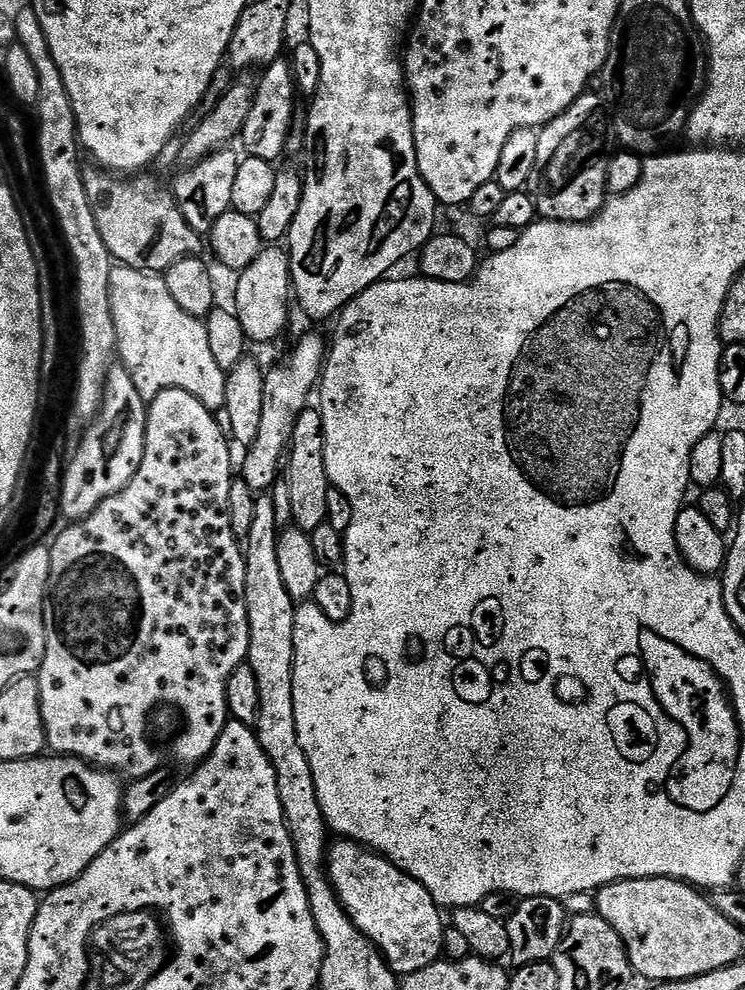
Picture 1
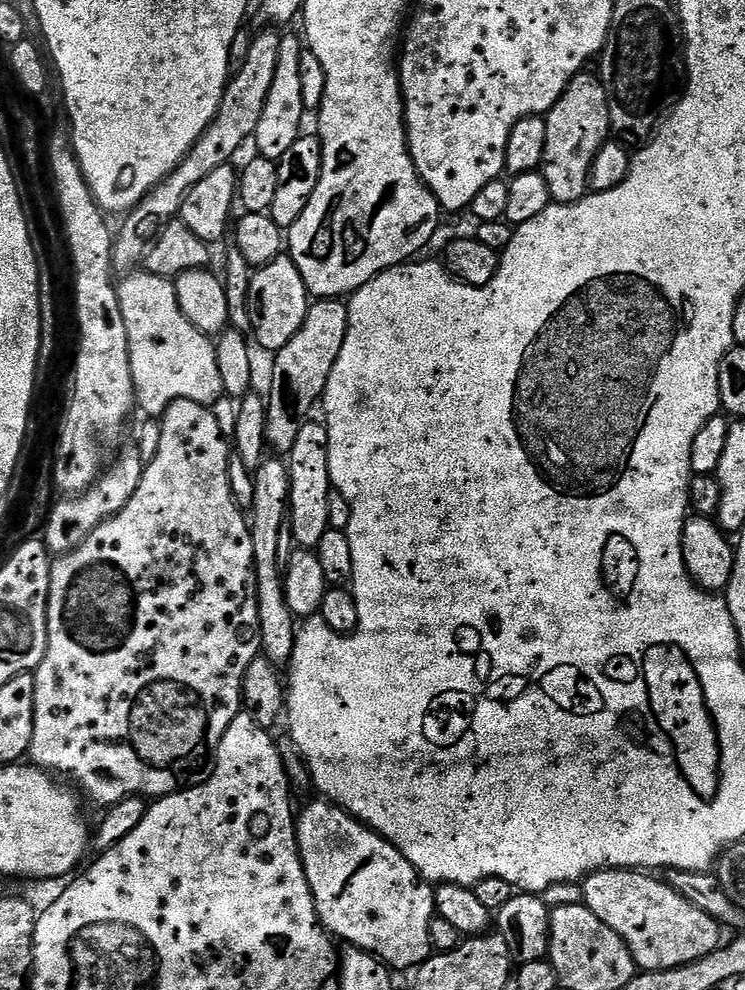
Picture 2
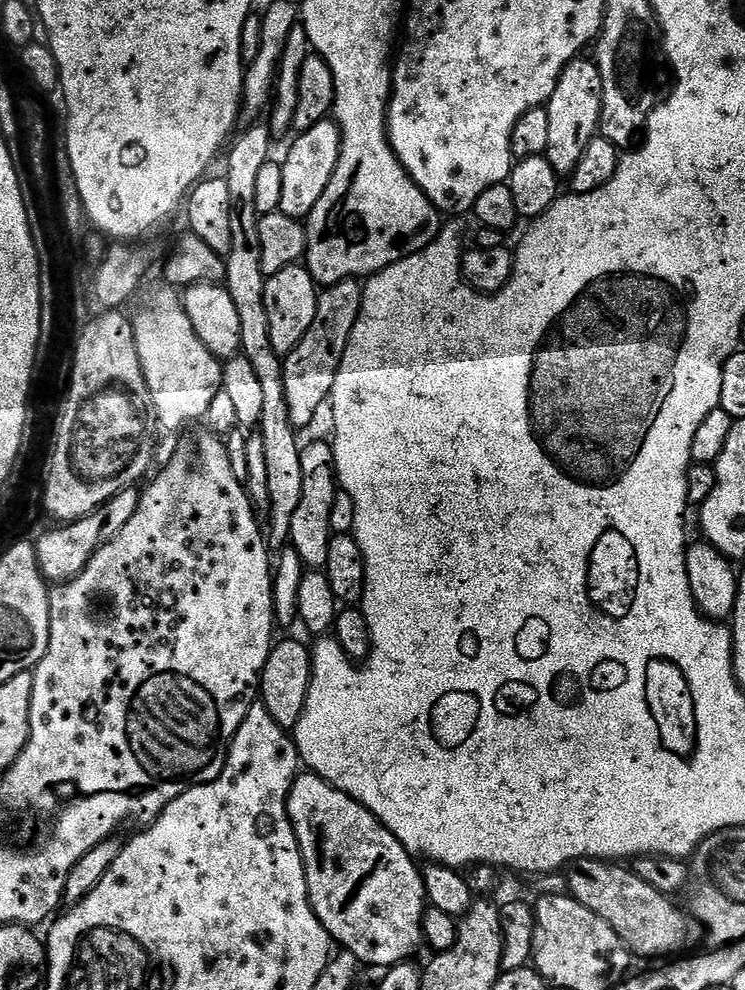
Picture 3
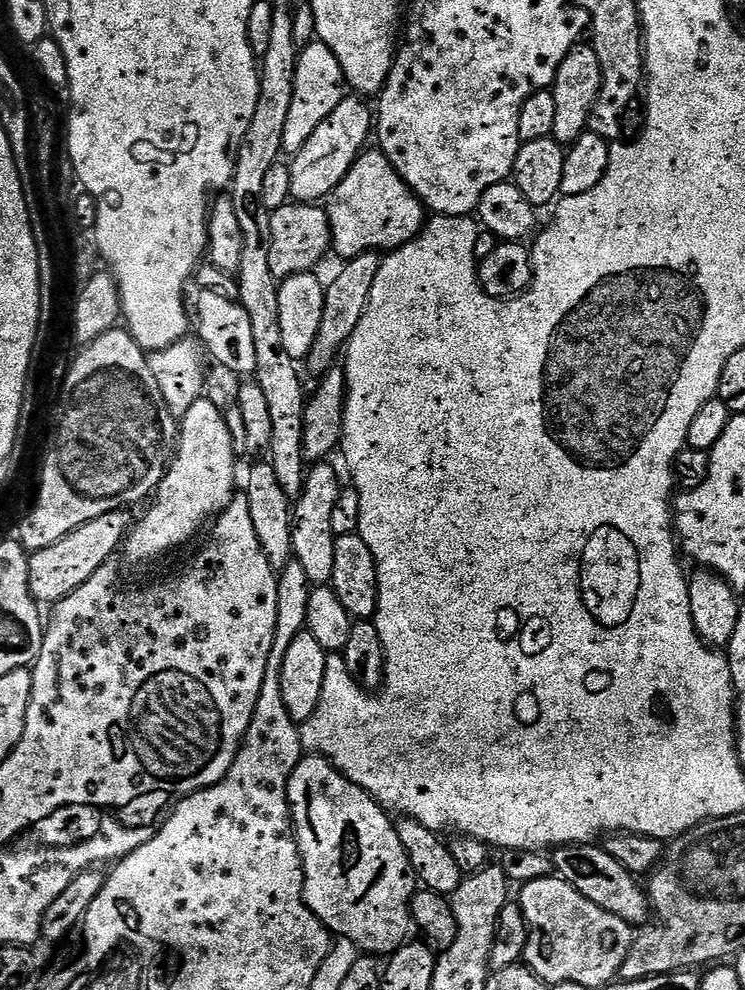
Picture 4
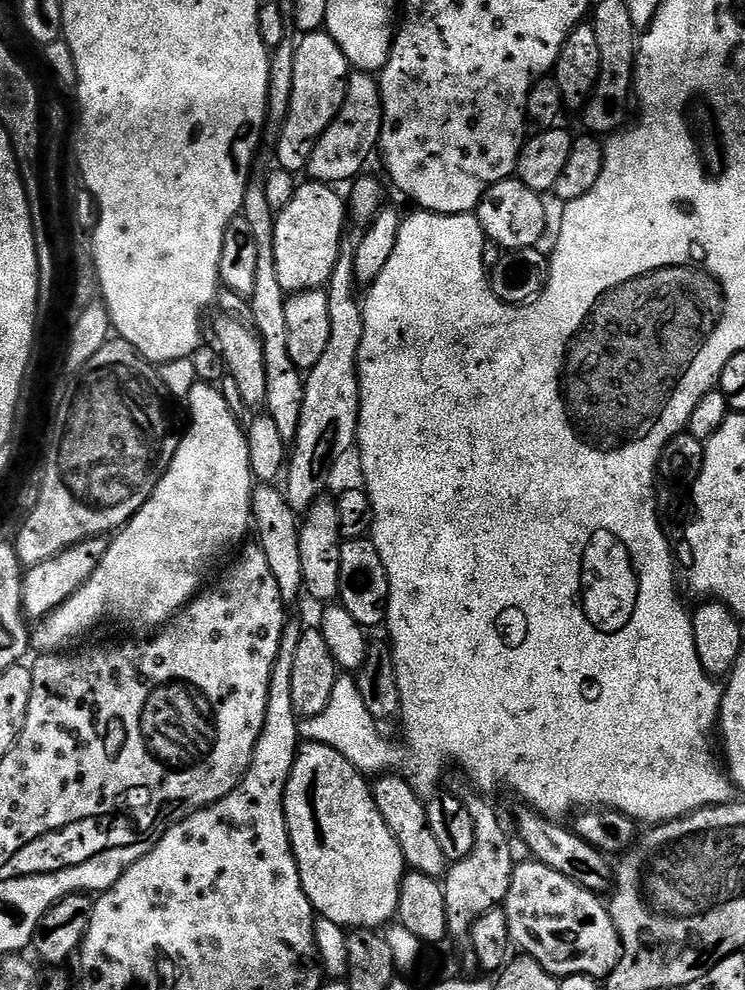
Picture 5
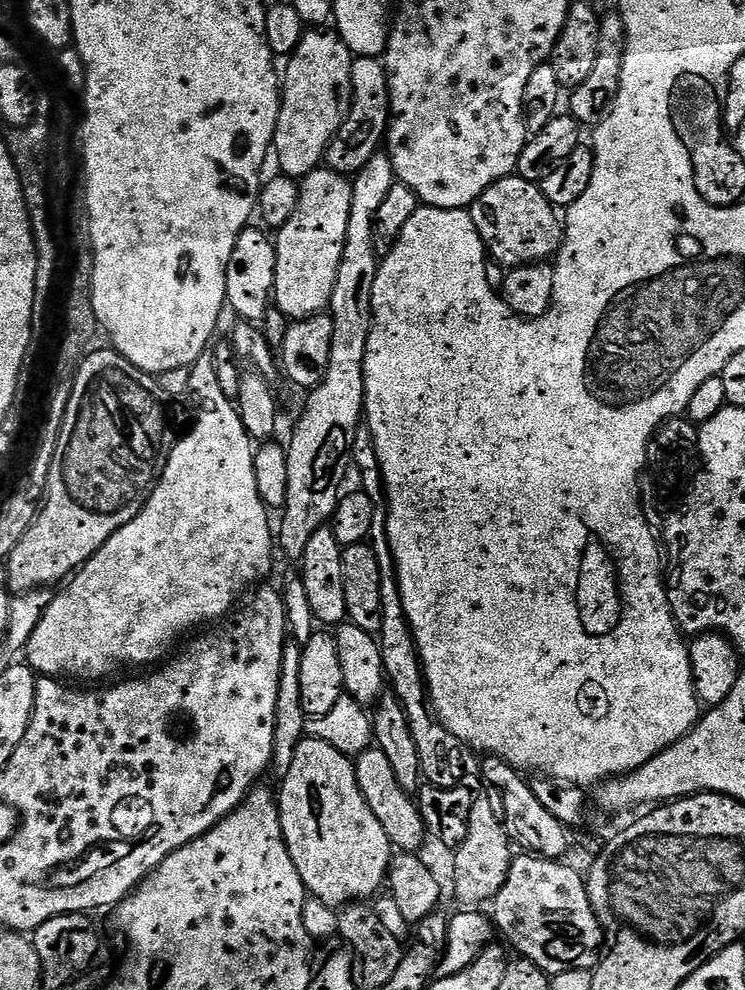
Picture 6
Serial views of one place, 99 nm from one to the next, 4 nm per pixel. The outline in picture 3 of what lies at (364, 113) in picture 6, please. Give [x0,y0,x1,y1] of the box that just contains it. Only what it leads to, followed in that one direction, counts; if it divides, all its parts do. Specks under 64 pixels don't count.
[278,118,342,221]

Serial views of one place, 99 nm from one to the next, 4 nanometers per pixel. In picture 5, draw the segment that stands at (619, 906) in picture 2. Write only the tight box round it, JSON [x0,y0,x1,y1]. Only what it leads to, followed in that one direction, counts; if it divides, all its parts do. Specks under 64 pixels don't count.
[515,807,614,894]

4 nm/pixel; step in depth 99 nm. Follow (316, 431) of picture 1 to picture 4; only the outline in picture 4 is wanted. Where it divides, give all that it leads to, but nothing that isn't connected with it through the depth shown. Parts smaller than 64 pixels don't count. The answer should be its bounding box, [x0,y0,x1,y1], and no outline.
[292,462,342,586]

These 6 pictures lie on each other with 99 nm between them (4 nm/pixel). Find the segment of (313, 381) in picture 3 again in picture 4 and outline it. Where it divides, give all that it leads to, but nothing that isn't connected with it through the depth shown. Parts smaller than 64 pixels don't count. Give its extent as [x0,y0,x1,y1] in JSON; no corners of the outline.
[306,252,382,378]

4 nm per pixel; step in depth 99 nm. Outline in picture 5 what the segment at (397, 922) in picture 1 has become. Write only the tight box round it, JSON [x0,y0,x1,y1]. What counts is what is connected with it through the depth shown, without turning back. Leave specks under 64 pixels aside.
[284,743,406,930]

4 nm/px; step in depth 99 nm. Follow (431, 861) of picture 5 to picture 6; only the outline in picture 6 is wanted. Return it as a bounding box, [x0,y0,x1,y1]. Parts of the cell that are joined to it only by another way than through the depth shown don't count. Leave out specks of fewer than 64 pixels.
[354,746,426,853]

